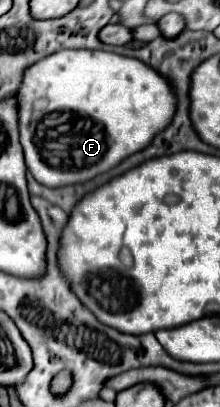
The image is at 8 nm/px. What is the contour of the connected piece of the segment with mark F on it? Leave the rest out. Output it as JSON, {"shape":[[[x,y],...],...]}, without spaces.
{"shape":[[[60,50],[52,56],[36,62],[34,66],[30,66],[24,72],[24,80],[18,90],[18,106],[20,106],[20,142],[24,148],[24,158],[26,158],[28,170],[42,186],[62,188],[62,186],[88,182],[88,180],[96,178],[98,174],[112,170],[128,156],[144,150],[144,146],[148,146],[148,142],[152,142],[152,138],[156,138],[156,134],[160,134],[160,130],[164,130],[164,126],[168,126],[168,122],[172,122],[172,106],[176,106],[176,98],[172,98],[172,86],[168,86],[168,82],[164,82],[164,78],[160,78],[160,74],[156,74],[156,70],[152,70],[148,64],[140,62],[138,58],[128,58],[128,56],[120,56],[120,54],[106,52],[106,50]]]}

